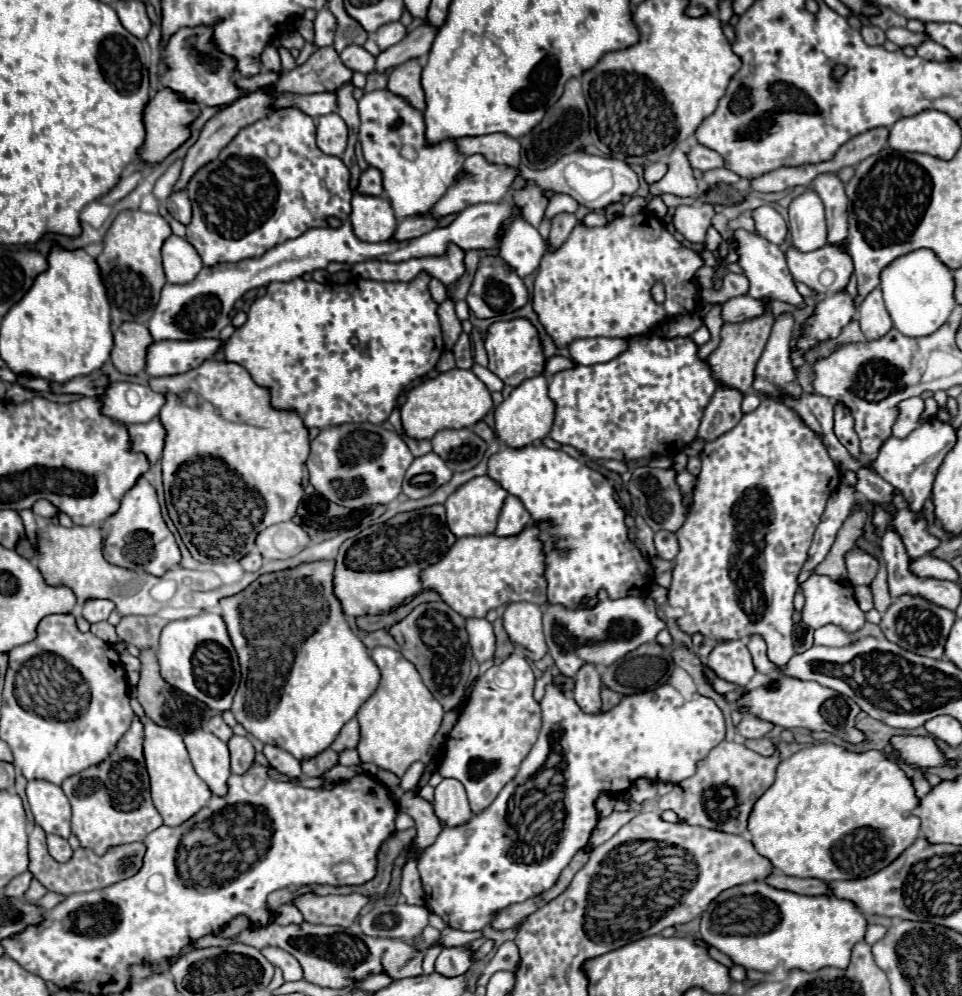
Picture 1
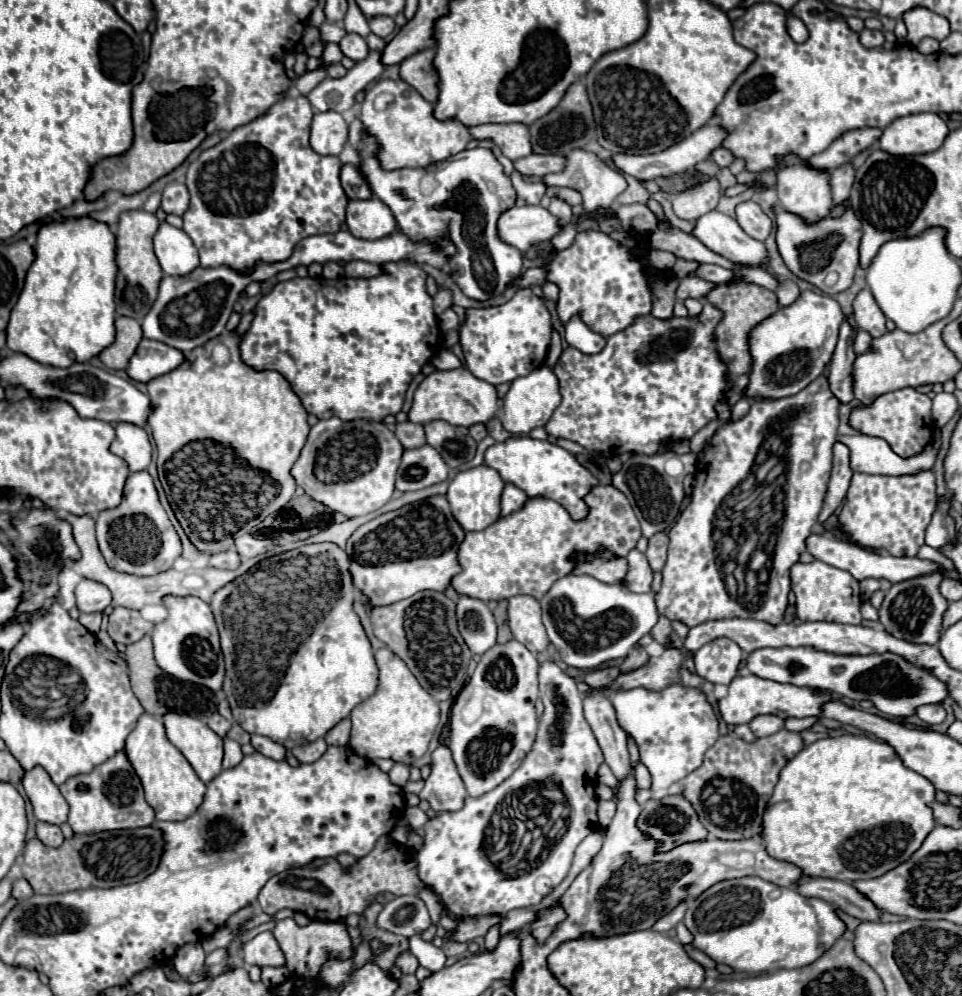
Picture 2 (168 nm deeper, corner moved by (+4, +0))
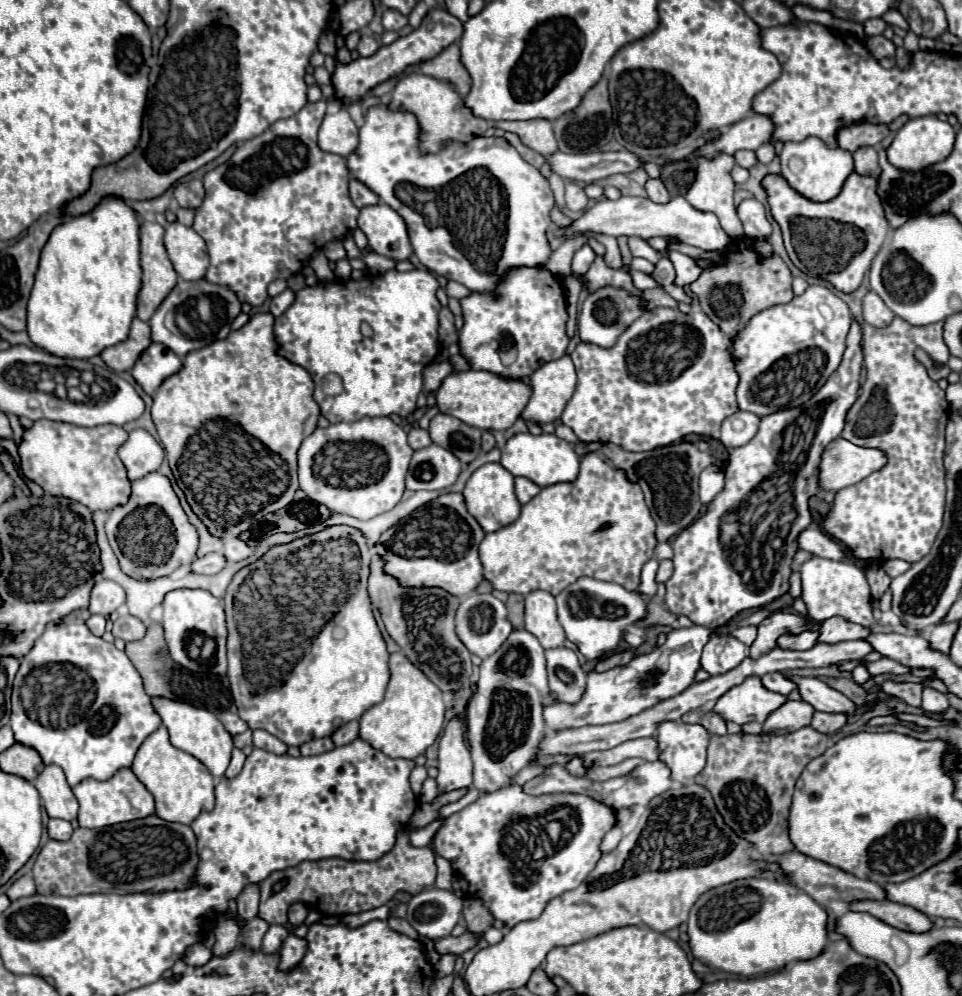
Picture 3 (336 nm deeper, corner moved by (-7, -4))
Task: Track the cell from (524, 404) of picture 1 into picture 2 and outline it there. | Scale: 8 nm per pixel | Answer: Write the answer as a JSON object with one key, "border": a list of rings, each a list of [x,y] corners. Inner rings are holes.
{"border":[[[542,365],[536,371],[532,371],[526,377],[518,377],[512,381],[510,391],[502,399],[502,411],[500,411],[500,421],[506,431],[512,435],[528,435],[532,429],[546,425],[554,409],[560,405],[560,389],[558,389],[558,377],[554,375],[552,367]]]}

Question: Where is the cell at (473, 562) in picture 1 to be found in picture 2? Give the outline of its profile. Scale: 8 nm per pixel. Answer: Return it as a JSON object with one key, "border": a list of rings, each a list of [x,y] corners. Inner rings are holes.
{"border":[[[594,485],[590,487],[590,493],[584,497],[584,501],[588,507],[588,515],[580,521],[574,521],[560,503],[548,497],[530,497],[522,505],[522,509],[506,517],[500,517],[496,523],[492,523],[482,531],[466,533],[466,539],[458,551],[458,561],[462,565],[462,571],[452,579],[452,587],[460,595],[472,595],[474,599],[484,599],[484,601],[510,599],[512,595],[532,595],[536,599],[542,599],[554,581],[574,571],[574,567],[582,561],[582,557],[596,555],[600,549],[610,551],[614,557],[626,557],[642,537],[640,523],[626,495],[612,485]]]}

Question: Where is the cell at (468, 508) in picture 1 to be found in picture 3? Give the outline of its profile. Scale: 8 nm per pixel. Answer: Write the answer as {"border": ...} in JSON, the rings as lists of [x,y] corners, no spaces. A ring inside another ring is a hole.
{"border":[[[501,463],[481,465],[469,477],[469,481],[463,489],[463,497],[465,497],[465,503],[467,503],[467,511],[477,519],[477,523],[481,525],[481,529],[485,533],[499,531],[501,527],[513,523],[521,513],[521,505],[519,505],[515,491],[513,491],[513,475],[507,469],[503,469]]]}

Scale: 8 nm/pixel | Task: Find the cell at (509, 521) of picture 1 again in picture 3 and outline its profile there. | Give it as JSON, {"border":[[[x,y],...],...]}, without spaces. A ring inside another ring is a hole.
{"border":[[[515,477],[515,495],[519,499],[521,505],[525,505],[531,497],[535,497],[541,491],[539,485],[535,485],[533,481],[525,479],[525,477]]]}

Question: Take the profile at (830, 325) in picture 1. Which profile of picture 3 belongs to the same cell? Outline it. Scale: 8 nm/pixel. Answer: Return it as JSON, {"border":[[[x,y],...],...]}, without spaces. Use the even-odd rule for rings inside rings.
{"border":[[[811,285],[801,297],[757,313],[729,347],[739,361],[735,365],[741,377],[739,409],[763,417],[775,409],[799,407],[809,401],[839,367],[851,321],[849,305],[821,285]]]}

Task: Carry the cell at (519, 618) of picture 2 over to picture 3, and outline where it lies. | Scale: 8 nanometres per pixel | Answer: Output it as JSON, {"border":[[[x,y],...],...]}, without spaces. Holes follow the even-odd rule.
{"border":[[[531,591],[525,597],[525,629],[533,633],[543,649],[565,645],[565,631],[557,621],[555,597],[547,591]]]}

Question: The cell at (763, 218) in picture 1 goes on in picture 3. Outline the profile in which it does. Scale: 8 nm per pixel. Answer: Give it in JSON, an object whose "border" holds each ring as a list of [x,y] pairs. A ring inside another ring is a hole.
{"border":[[[745,199],[745,201],[741,201],[741,205],[737,207],[737,213],[739,213],[739,219],[743,223],[745,235],[749,239],[765,241],[765,239],[771,237],[773,227],[767,221],[765,207],[757,199]]]}

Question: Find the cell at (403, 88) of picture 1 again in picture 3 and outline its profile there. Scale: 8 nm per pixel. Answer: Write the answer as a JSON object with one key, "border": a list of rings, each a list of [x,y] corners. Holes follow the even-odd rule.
{"border":[[[457,43],[449,45],[437,57],[433,57],[429,61],[423,61],[419,65],[419,69],[421,69],[423,75],[429,75],[429,77],[445,81],[445,83],[451,83],[455,87],[455,91],[459,91],[461,97],[465,97],[471,89],[469,73],[459,61],[459,45]]]}

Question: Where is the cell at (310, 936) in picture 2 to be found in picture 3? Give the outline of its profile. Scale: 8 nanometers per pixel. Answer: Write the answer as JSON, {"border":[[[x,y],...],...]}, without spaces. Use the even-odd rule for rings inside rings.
{"border":[[[301,903],[291,905],[291,909],[289,909],[289,923],[293,927],[299,927],[305,921],[305,917],[307,917],[307,907],[305,905],[301,905]]]}

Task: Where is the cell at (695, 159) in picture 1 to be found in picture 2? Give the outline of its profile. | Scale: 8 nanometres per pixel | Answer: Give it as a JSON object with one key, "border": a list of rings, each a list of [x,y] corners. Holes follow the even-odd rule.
{"border":[[[720,147],[720,149],[716,149],[716,151],[712,153],[712,159],[714,159],[720,167],[728,167],[728,165],[734,161],[734,155],[732,155],[732,151]]]}

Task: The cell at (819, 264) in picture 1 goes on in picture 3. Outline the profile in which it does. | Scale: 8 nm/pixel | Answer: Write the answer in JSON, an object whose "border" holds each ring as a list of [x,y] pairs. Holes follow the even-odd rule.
{"border":[[[851,173],[841,193],[827,203],[813,203],[801,197],[779,175],[767,175],[763,187],[769,195],[771,213],[781,225],[785,249],[793,265],[811,277],[829,281],[837,291],[853,293],[863,283],[871,261],[891,231],[875,193],[875,179]]]}

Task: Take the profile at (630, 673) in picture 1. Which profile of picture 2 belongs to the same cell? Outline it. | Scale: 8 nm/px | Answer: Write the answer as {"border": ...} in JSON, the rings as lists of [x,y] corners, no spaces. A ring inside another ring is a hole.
{"border":[[[634,647],[620,665],[620,671],[632,671],[636,667],[642,667],[646,661],[648,661],[648,653],[642,647]]]}

